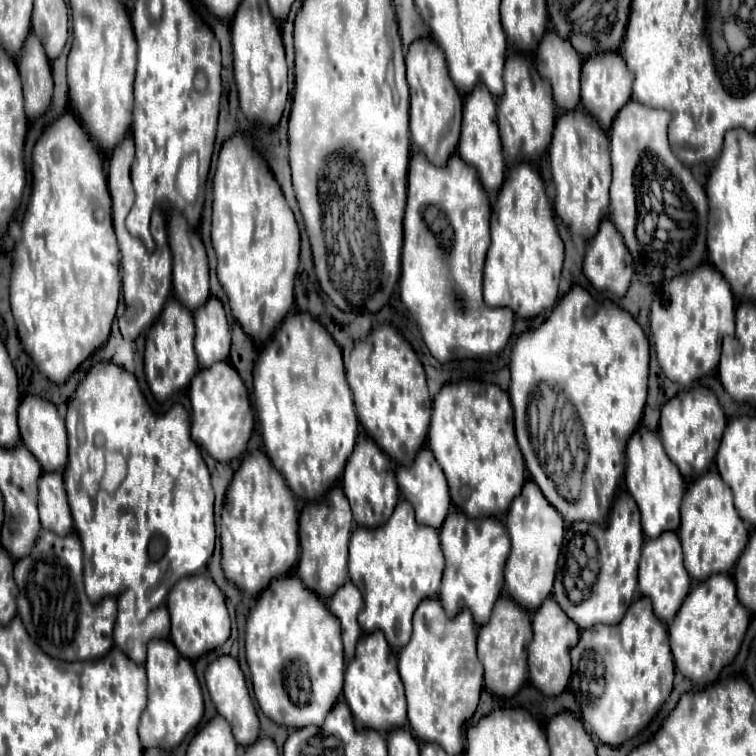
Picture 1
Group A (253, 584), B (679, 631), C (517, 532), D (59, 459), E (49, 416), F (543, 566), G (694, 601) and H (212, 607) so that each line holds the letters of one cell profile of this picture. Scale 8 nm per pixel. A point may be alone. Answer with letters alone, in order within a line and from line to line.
A
B G
C F
D E
H

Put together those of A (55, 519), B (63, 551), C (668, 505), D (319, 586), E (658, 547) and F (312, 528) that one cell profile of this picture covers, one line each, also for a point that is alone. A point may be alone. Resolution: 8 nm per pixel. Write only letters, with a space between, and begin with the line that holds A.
A
B
C
D F
E

